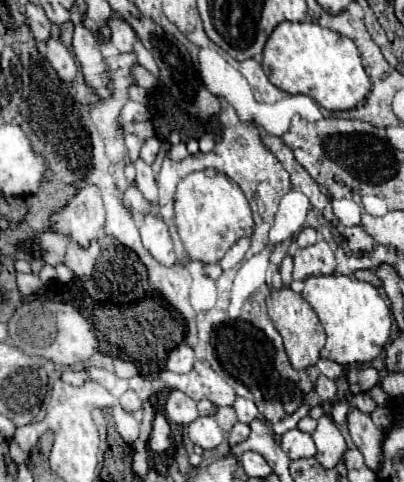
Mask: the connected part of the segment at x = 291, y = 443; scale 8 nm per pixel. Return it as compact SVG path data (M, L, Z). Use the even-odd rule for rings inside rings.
M290 429L280 437L282 451L290 459L302 459L302 457L314 457L316 455L316 445L312 441L312 435L302 433L298 429Z

